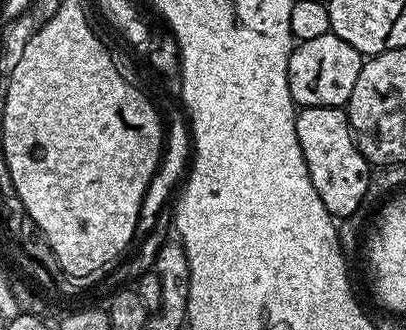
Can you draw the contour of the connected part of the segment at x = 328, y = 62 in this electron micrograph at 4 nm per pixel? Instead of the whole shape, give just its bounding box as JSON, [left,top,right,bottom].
[287,34,365,107]

